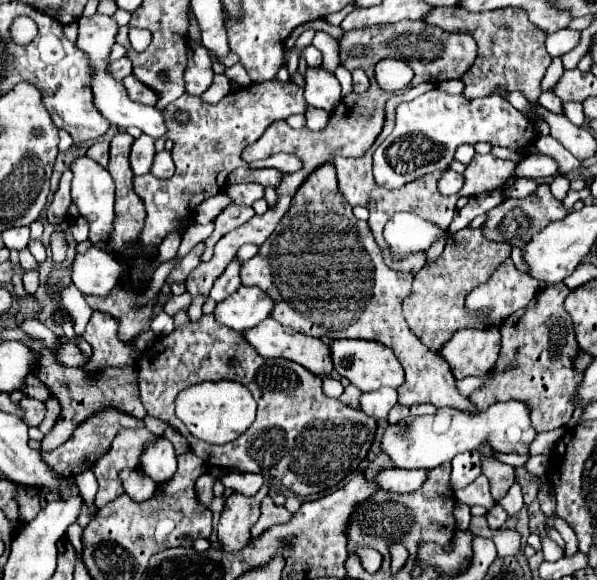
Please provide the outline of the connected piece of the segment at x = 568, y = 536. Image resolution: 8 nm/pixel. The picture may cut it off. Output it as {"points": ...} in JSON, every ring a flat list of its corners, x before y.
{"points":[[552,517,546,519,546,525,554,527,563,537,565,541,566,556,570,557,575,553,578,553,578,540,575,532,571,527,560,517]]}

